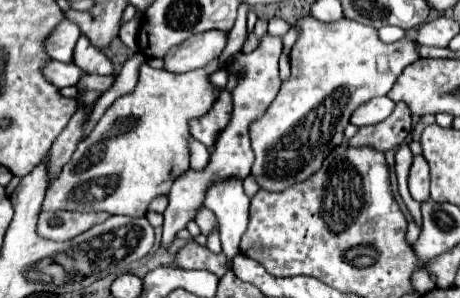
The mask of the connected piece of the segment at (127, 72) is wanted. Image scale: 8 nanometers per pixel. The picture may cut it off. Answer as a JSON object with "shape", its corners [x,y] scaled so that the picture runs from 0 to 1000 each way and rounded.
{"shape":[[[298,174],[272,208],[248,275],[248,289],[243,289],[239,302],[230,302],[230,309],[217,322],[217,336],[204,349],[196,409],[187,416],[187,436],[183,436],[183,456],[191,456],[191,450],[200,443],[200,430],[204,430],[209,409],[213,409],[213,396],[226,383],[226,369],[230,369],[252,329],[261,329],[265,315],[278,315],[287,295],[293,295],[300,275],[302,228],[315,205],[315,188],[307,174]]]}

